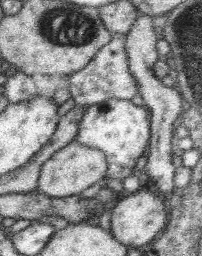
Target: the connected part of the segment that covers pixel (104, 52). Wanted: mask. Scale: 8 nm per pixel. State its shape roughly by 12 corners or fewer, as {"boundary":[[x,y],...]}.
{"boundary":[[112,32],[86,67],[67,75],[76,106],[138,91],[125,34]]}

